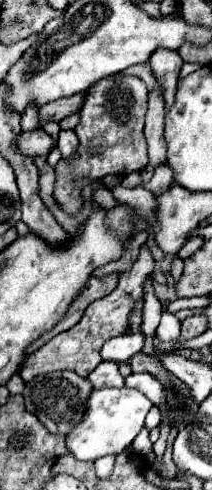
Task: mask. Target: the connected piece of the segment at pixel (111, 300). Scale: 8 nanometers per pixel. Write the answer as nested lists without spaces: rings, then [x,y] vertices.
[[[143,248],[139,252],[139,258],[135,260],[133,268],[119,276],[117,288],[111,294],[107,294],[105,298],[95,300],[93,304],[89,304],[83,318],[71,330],[57,334],[45,346],[41,346],[33,354],[29,354],[25,358],[25,362],[23,362],[23,366],[21,366],[19,376],[25,382],[29,382],[31,378],[35,378],[39,374],[47,374],[47,372],[55,372],[55,370],[71,370],[71,372],[77,372],[79,376],[87,378],[97,368],[97,364],[101,362],[101,354],[99,354],[101,346],[109,338],[125,334],[125,330],[129,326],[129,316],[131,316],[131,312],[135,308],[135,302],[143,300],[143,294],[145,294],[143,284],[153,274],[153,270],[155,270],[155,260],[149,254],[149,250]]]

